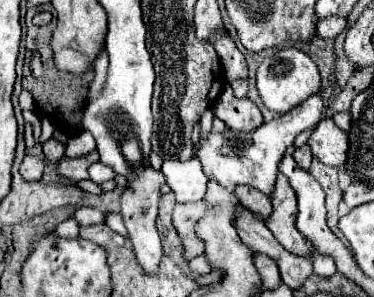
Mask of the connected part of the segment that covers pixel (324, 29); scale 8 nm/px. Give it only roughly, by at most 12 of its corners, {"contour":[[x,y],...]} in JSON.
{"contour":[[324,18],[316,36],[336,38],[346,28],[346,18]]}

